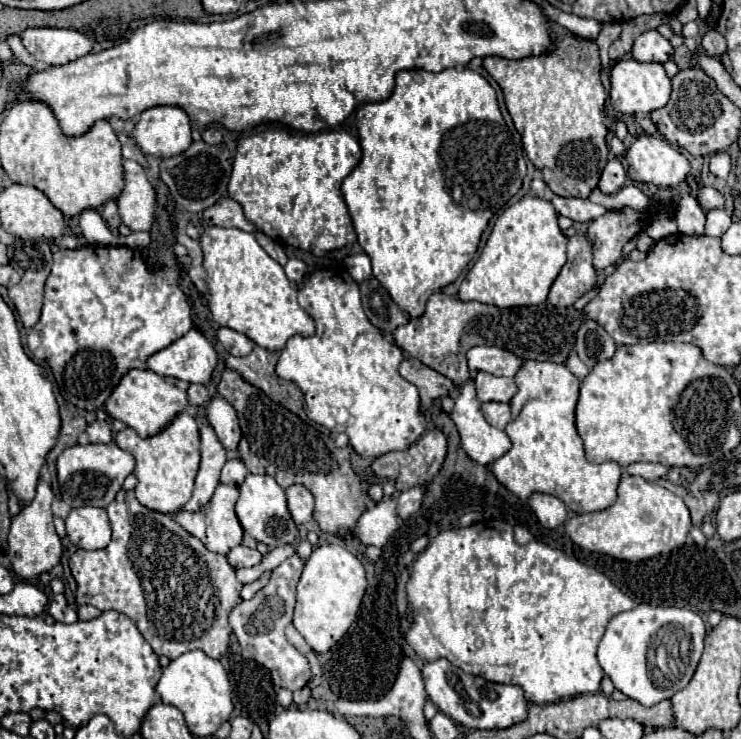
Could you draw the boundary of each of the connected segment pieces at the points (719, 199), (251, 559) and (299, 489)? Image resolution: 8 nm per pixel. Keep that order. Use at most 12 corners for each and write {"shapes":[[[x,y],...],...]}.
{"shapes":[[[703,187],[697,201],[707,209],[719,209],[725,205],[721,191]],[[237,545],[227,553],[235,569],[253,567],[261,561],[257,549]],[[303,485],[285,489],[297,525],[313,515],[313,495]]]}

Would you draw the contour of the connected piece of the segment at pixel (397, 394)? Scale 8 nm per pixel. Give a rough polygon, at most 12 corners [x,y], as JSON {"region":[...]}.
{"region":[[347,271],[303,279],[315,319],[277,375],[361,457],[427,427],[403,351]]}

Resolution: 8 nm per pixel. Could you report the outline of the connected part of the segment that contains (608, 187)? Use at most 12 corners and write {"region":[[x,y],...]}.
{"region":[[613,157],[603,169],[599,189],[617,193],[623,187],[627,171],[621,159]]}

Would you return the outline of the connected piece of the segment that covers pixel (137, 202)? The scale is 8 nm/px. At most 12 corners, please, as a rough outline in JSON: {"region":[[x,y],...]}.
{"region":[[123,161],[117,199],[131,231],[149,231],[155,191],[139,163]]}

